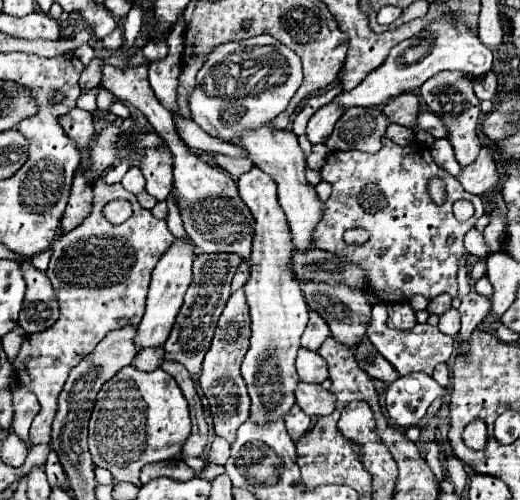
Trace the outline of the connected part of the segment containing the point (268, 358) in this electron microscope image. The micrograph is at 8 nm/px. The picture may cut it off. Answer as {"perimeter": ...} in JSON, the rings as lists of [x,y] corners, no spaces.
{"perimeter":[[[259,168],[249,170],[237,180],[239,196],[255,218],[255,234],[251,246],[251,276],[243,286],[247,306],[251,310],[251,346],[241,364],[241,374],[251,396],[251,418],[259,424],[285,416],[295,404],[295,386],[299,384],[295,372],[295,356],[299,338],[307,326],[309,306],[305,304],[301,284],[291,270],[291,256],[295,246],[289,236],[285,212],[277,202],[275,182]]]}

